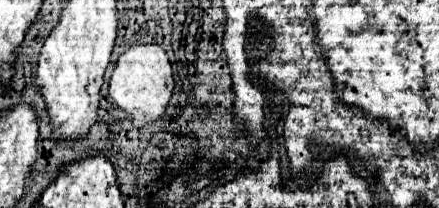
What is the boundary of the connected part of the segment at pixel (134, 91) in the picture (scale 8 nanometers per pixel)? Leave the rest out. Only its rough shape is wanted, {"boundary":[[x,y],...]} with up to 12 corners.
{"boundary":[[159,45],[119,57],[109,95],[135,127],[163,119],[175,81]]}

